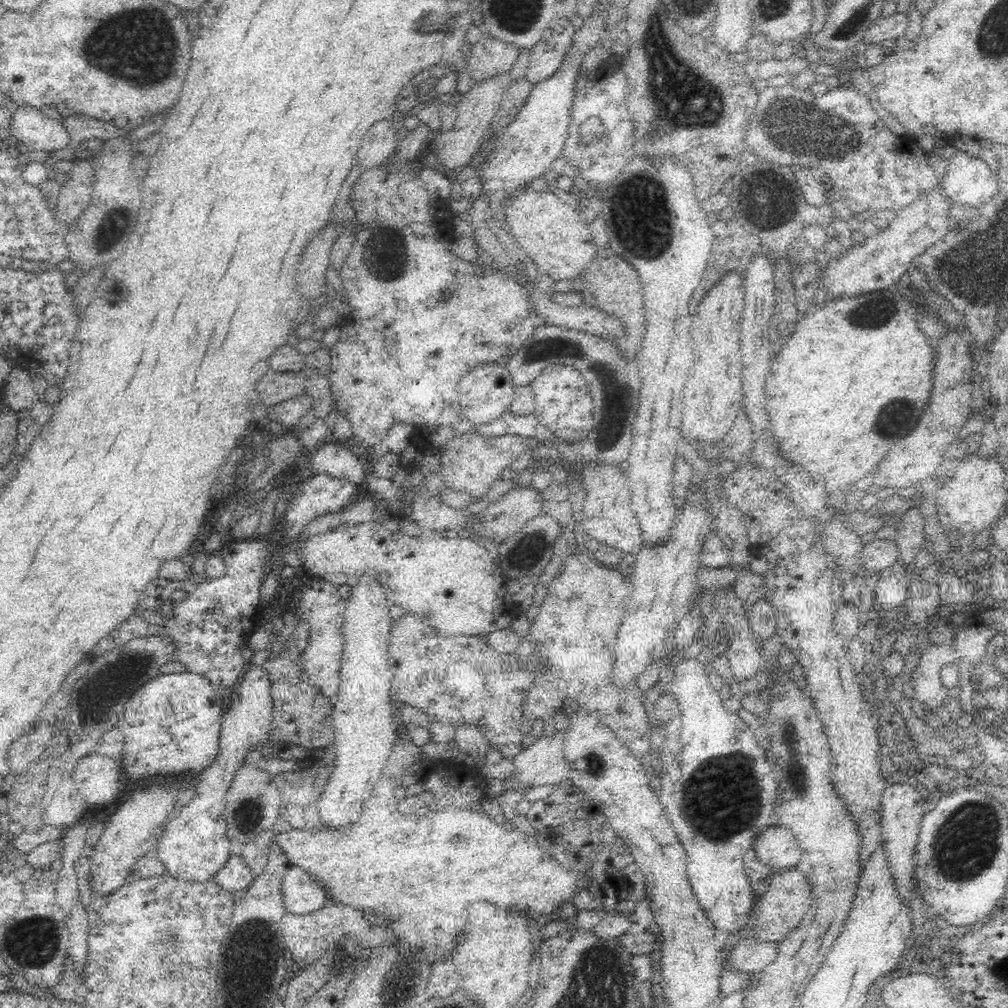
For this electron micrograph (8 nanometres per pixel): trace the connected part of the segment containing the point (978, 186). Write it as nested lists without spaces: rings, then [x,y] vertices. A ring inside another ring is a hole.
[[[960,148],[951,156],[942,179],[942,192],[952,202],[976,204],[981,198],[992,198],[998,192],[996,172],[980,158],[972,158]]]

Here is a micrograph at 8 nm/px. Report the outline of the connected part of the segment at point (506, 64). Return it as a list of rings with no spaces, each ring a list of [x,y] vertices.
[[[483,32],[482,36],[477,39],[477,42],[471,45],[470,56],[466,57],[467,72],[472,80],[477,82],[488,80],[488,78],[492,78],[498,72],[510,72],[516,62],[516,58],[518,58],[517,47],[498,41],[498,39],[494,39],[487,32]]]

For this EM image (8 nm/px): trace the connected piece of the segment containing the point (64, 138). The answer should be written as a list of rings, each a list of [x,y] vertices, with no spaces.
[[[18,106],[12,116],[10,132],[24,150],[40,152],[62,150],[70,144],[67,128],[62,122],[51,120],[33,106]]]

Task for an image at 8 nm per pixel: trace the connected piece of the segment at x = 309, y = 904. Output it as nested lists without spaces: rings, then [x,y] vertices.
[[[291,866],[282,880],[282,906],[290,914],[312,914],[326,904],[330,898],[326,889],[306,870]]]

